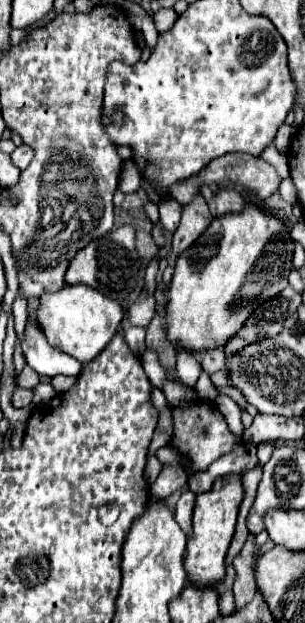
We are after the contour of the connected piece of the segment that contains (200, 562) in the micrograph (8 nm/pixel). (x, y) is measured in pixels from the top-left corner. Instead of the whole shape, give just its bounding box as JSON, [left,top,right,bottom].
[184,475,244,587]

